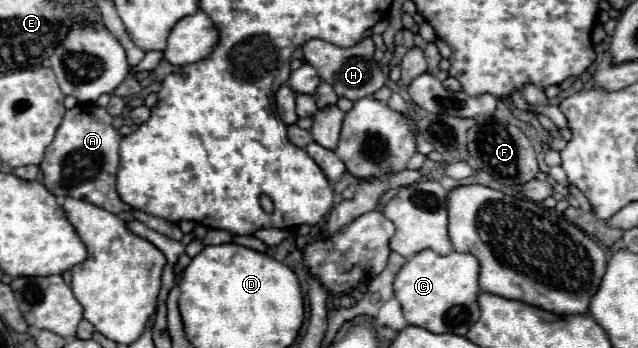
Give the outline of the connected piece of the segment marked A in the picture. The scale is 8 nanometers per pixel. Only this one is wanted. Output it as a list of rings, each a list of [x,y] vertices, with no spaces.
[[[80,103],[72,107],[54,141],[48,145],[44,161],[40,163],[44,185],[56,197],[74,197],[86,199],[110,213],[118,214],[120,211],[131,211],[132,207],[122,203],[116,193],[116,171],[118,171],[118,145],[122,135],[112,127],[112,117],[104,107],[94,103]]]

